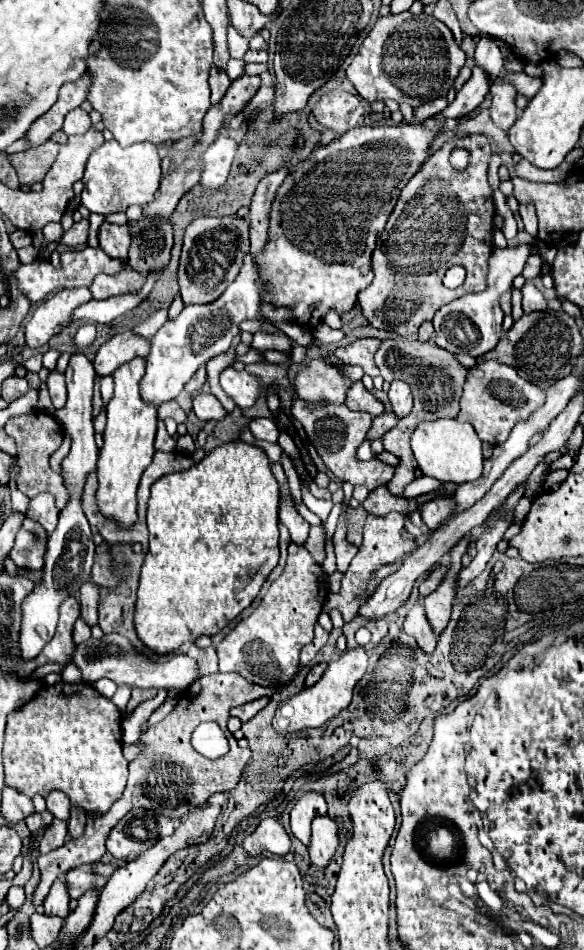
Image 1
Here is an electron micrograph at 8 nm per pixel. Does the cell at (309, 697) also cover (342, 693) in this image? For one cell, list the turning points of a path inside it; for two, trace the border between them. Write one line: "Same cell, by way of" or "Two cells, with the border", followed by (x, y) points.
Same cell, by way of (326, 691)

